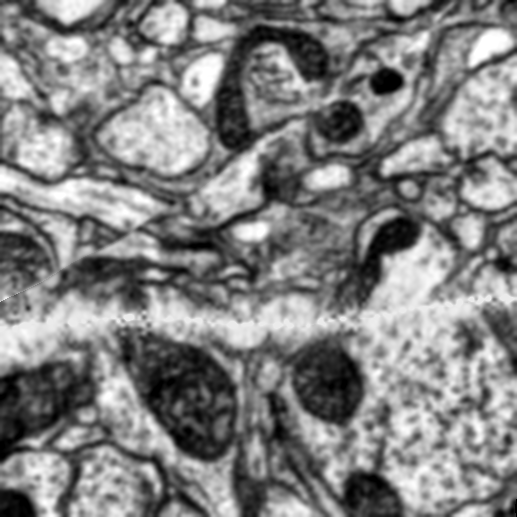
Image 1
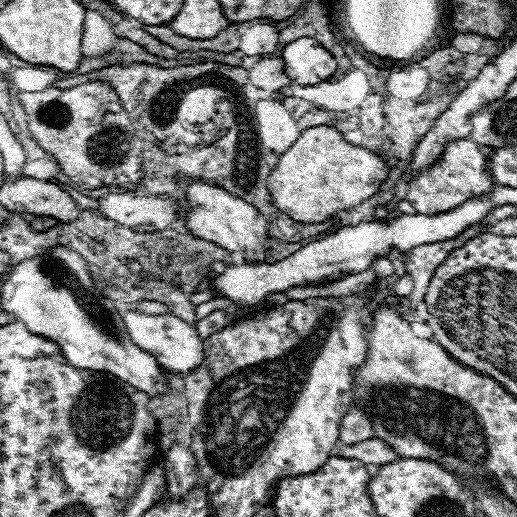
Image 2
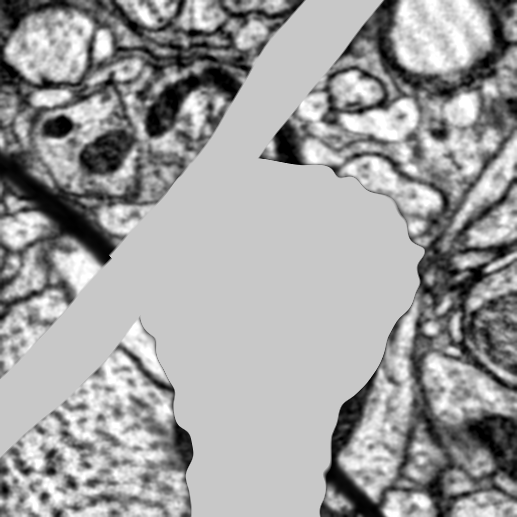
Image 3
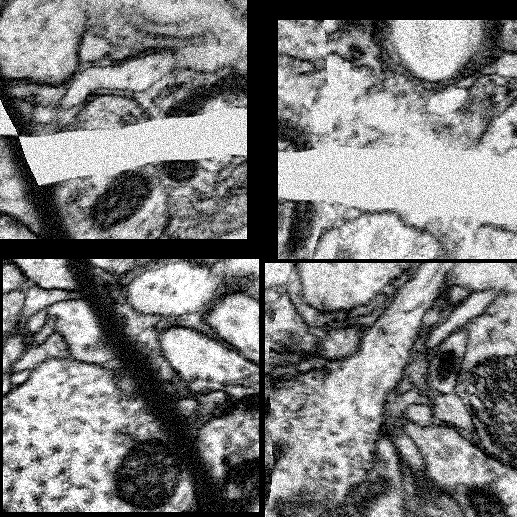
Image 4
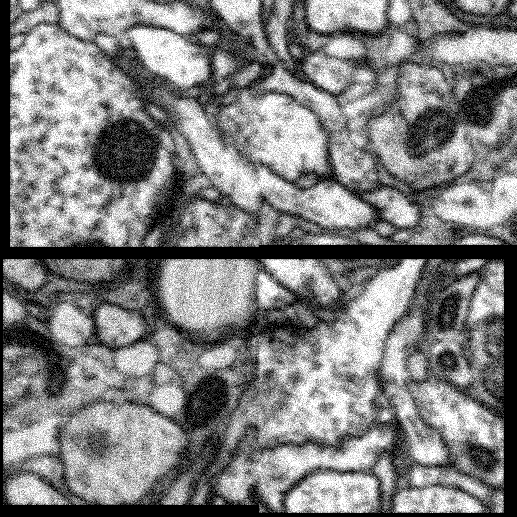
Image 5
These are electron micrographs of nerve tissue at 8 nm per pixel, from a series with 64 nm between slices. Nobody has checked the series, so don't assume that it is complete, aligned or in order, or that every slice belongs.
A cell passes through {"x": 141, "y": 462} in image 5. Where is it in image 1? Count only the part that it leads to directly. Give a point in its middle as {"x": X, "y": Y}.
{"x": 158, "y": 132}

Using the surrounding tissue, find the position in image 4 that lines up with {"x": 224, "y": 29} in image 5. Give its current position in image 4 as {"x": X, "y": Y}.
{"x": 172, "y": 380}

